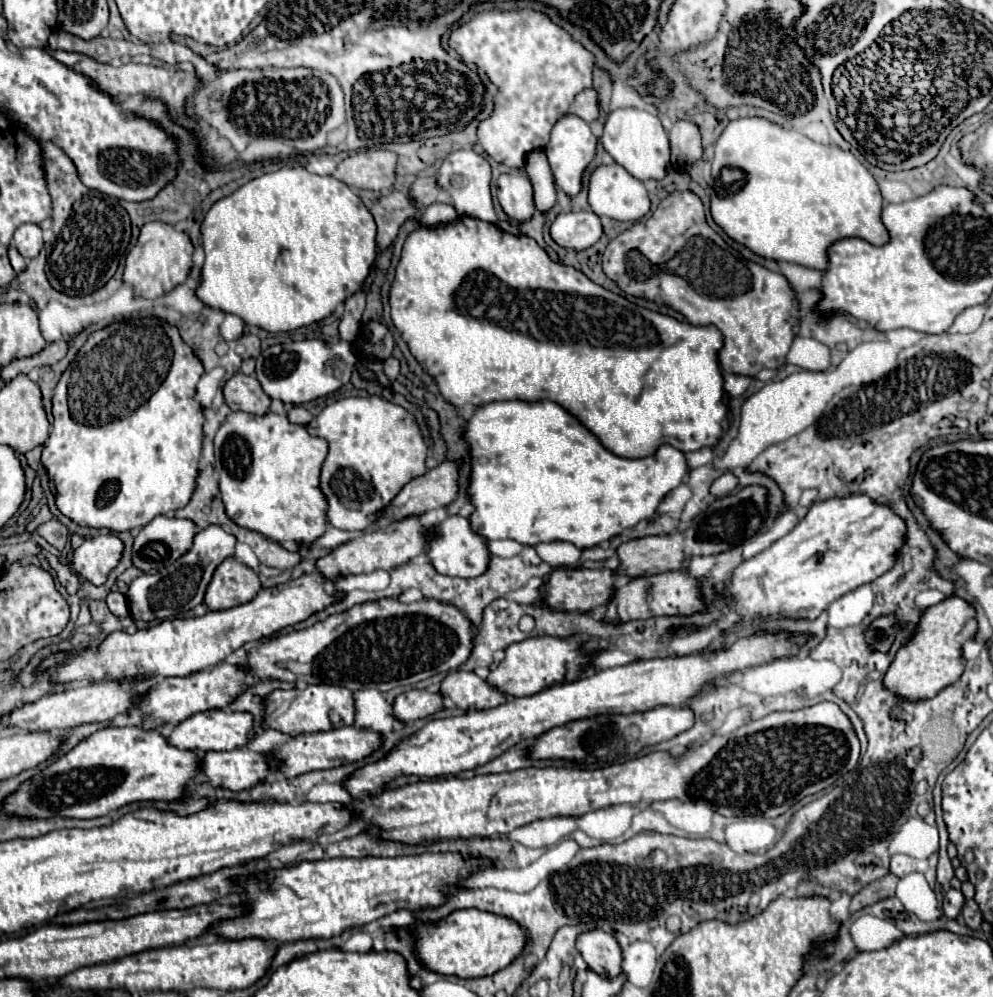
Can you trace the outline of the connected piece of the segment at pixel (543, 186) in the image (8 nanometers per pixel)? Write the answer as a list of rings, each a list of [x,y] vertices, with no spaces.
[[[533,150],[527,158],[527,176],[535,190],[535,206],[539,212],[549,212],[555,206],[555,180],[543,150]]]

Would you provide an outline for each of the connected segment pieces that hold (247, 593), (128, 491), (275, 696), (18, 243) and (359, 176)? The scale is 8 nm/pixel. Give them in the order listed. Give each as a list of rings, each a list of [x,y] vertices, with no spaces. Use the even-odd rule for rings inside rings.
[[[227,558],[217,566],[207,586],[203,604],[209,610],[229,610],[251,602],[259,590],[259,576],[235,558]]]
[[[159,318],[123,320],[123,322],[115,322],[107,328],[103,328],[99,332],[93,332],[89,336],[89,340],[85,342],[85,346],[77,352],[77,358],[71,362],[71,366],[61,376],[61,380],[55,388],[53,400],[51,400],[53,424],[51,424],[49,438],[43,446],[41,464],[45,466],[49,480],[55,484],[55,504],[57,504],[59,512],[63,516],[67,516],[69,520],[73,520],[75,524],[85,526],[85,528],[109,528],[113,532],[127,532],[127,530],[145,526],[149,520],[153,520],[159,514],[165,516],[165,514],[169,514],[169,510],[175,512],[175,510],[183,508],[195,490],[195,480],[199,474],[197,462],[201,456],[205,416],[203,416],[199,402],[195,400],[195,388],[197,388],[201,374],[203,374],[201,362],[195,358],[193,350],[181,340],[177,328]]]
[[[309,684],[305,690],[291,688],[291,690],[273,690],[265,698],[265,716],[263,726],[275,728],[283,734],[295,736],[295,734],[311,734],[311,732],[327,732],[341,726],[351,726],[355,716],[353,708],[353,692],[343,686],[333,684]]]
[[[23,224],[13,236],[13,246],[25,260],[35,258],[43,248],[43,232],[37,224]]]
[[[365,150],[345,158],[337,166],[333,176],[351,188],[387,192],[395,184],[395,168],[397,168],[395,152]]]

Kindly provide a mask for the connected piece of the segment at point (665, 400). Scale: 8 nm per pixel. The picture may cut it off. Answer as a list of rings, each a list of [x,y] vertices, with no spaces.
[[[459,216],[455,222],[443,226],[419,226],[407,236],[403,244],[401,260],[395,268],[395,280],[389,288],[389,306],[391,322],[401,332],[401,338],[407,342],[411,354],[421,366],[425,366],[427,374],[433,376],[441,396],[455,406],[483,406],[497,400],[551,400],[563,406],[571,416],[579,418],[579,422],[583,422],[583,426],[587,426],[587,430],[591,430],[599,442],[607,446],[607,450],[623,458],[651,456],[661,444],[671,444],[681,452],[693,452],[705,446],[715,446],[721,438],[721,420],[727,416],[727,406],[721,400],[723,376],[717,364],[717,350],[723,346],[721,332],[715,326],[693,326],[689,322],[679,322],[671,316],[641,308],[627,298],[595,284],[581,270],[553,262],[549,254],[529,236],[513,236],[503,232],[497,224],[471,216]]]

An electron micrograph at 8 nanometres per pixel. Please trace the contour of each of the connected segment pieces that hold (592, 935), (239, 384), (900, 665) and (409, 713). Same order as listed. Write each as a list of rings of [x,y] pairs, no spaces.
[[[587,930],[577,936],[575,946],[591,970],[605,978],[619,976],[623,958],[613,934],[603,930]]]
[[[237,372],[225,382],[223,396],[231,410],[243,410],[249,414],[259,414],[259,416],[269,412],[271,398],[263,392],[255,376],[245,376]]]
[[[949,596],[943,602],[931,606],[919,620],[915,634],[905,642],[891,662],[883,686],[891,690],[905,702],[919,702],[933,698],[939,690],[951,686],[963,674],[961,664],[961,646],[965,640],[971,640],[977,632],[975,610],[961,598]]]
[[[409,690],[393,700],[393,716],[401,722],[431,716],[443,708],[443,696],[427,690]]]

